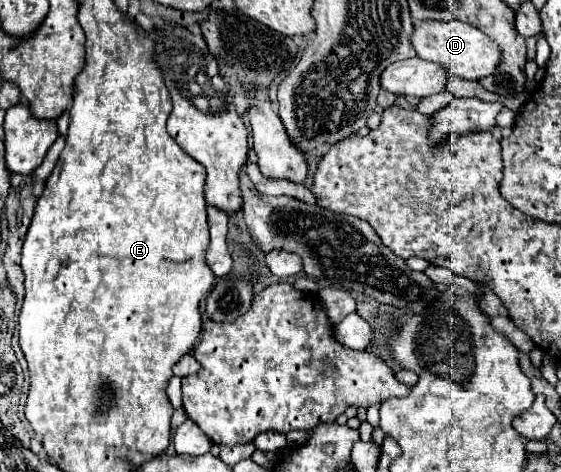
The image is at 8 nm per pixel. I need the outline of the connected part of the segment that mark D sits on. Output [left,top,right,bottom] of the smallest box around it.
[410,20,500,80]

